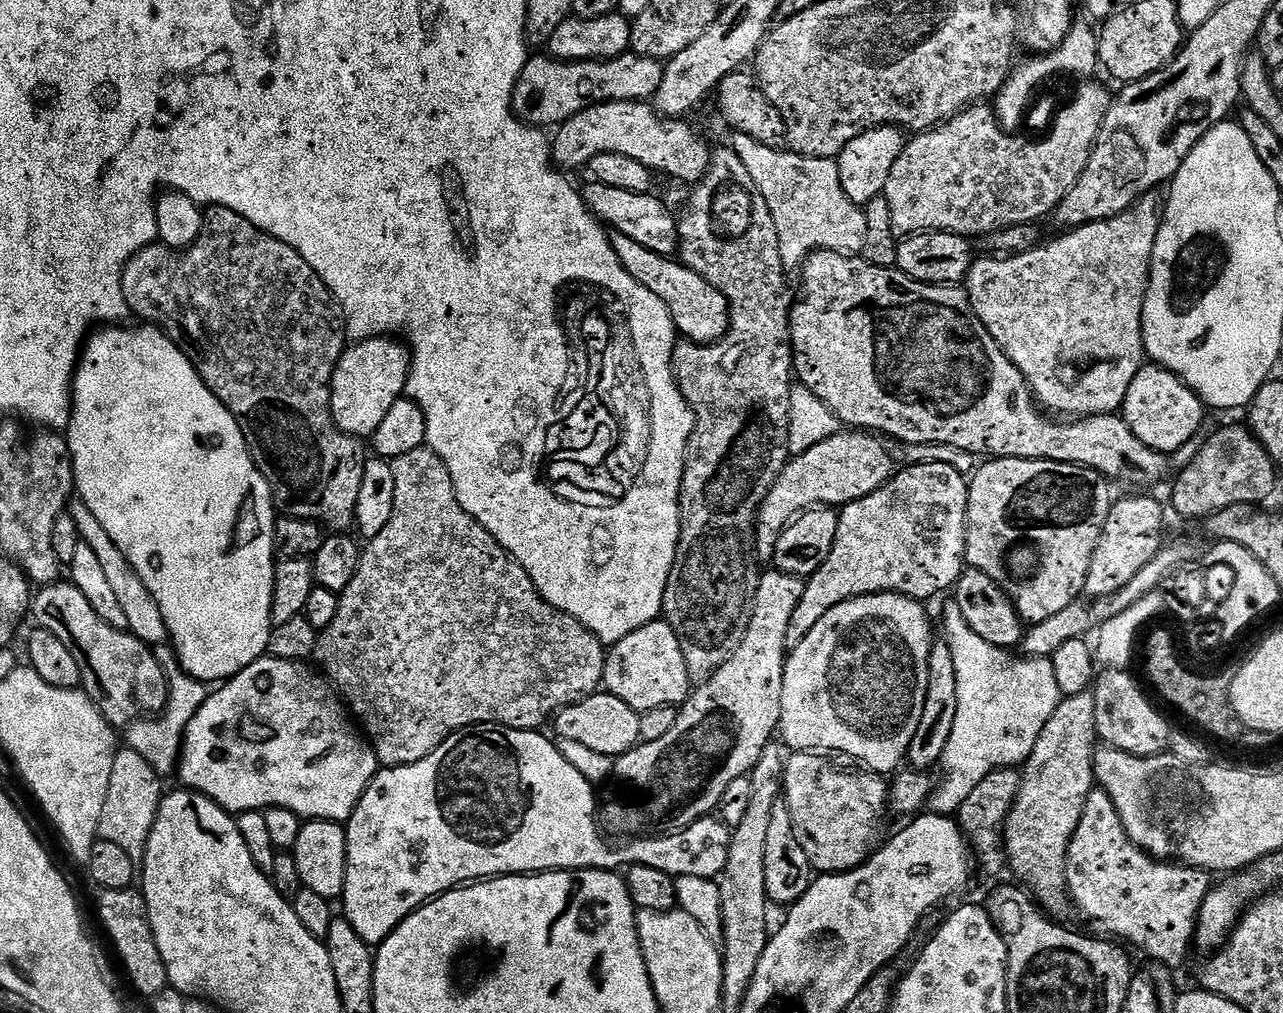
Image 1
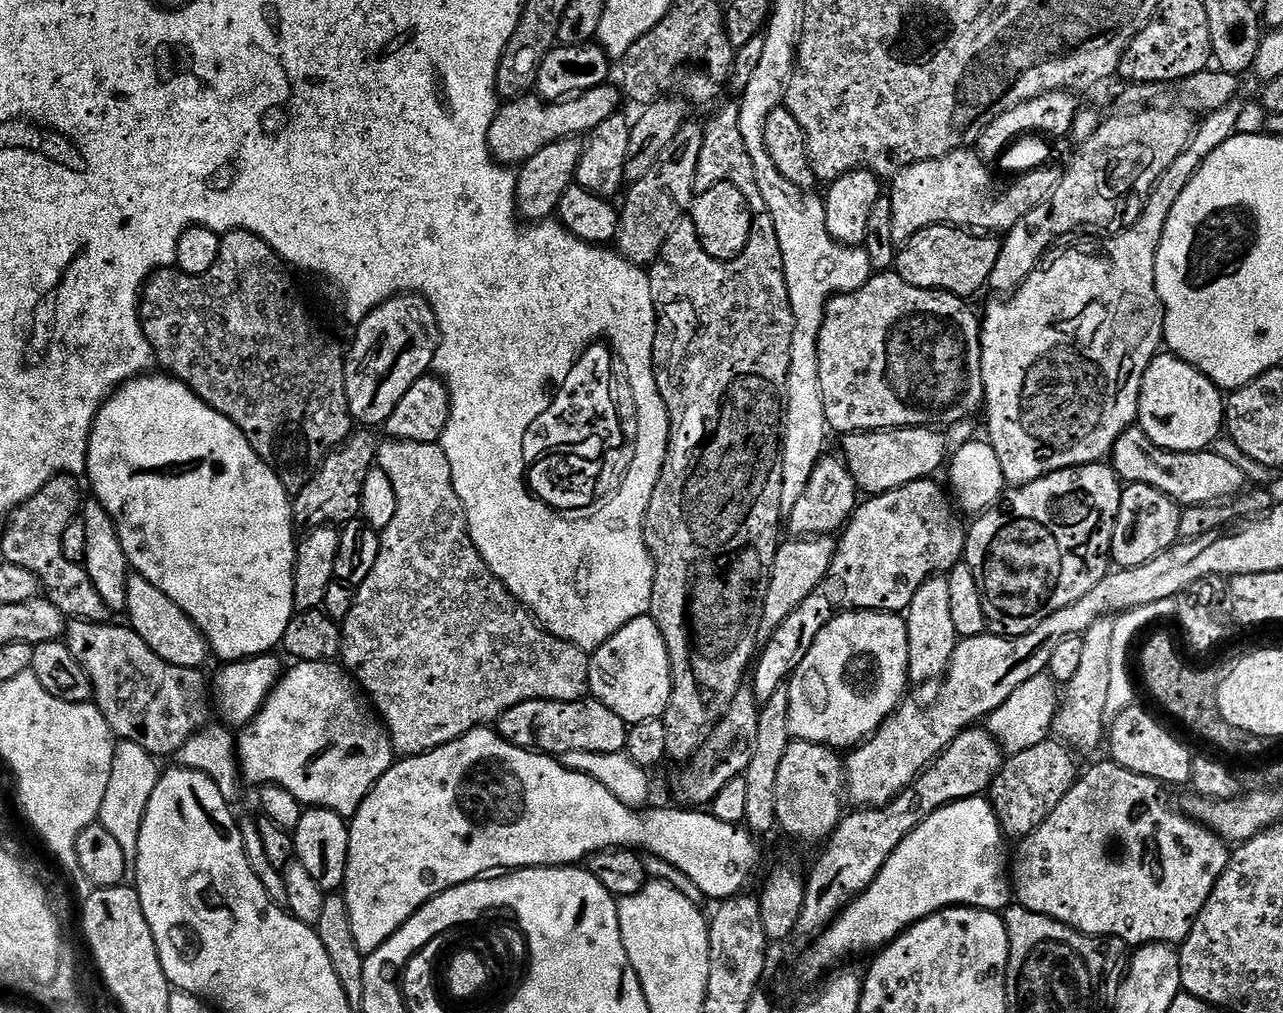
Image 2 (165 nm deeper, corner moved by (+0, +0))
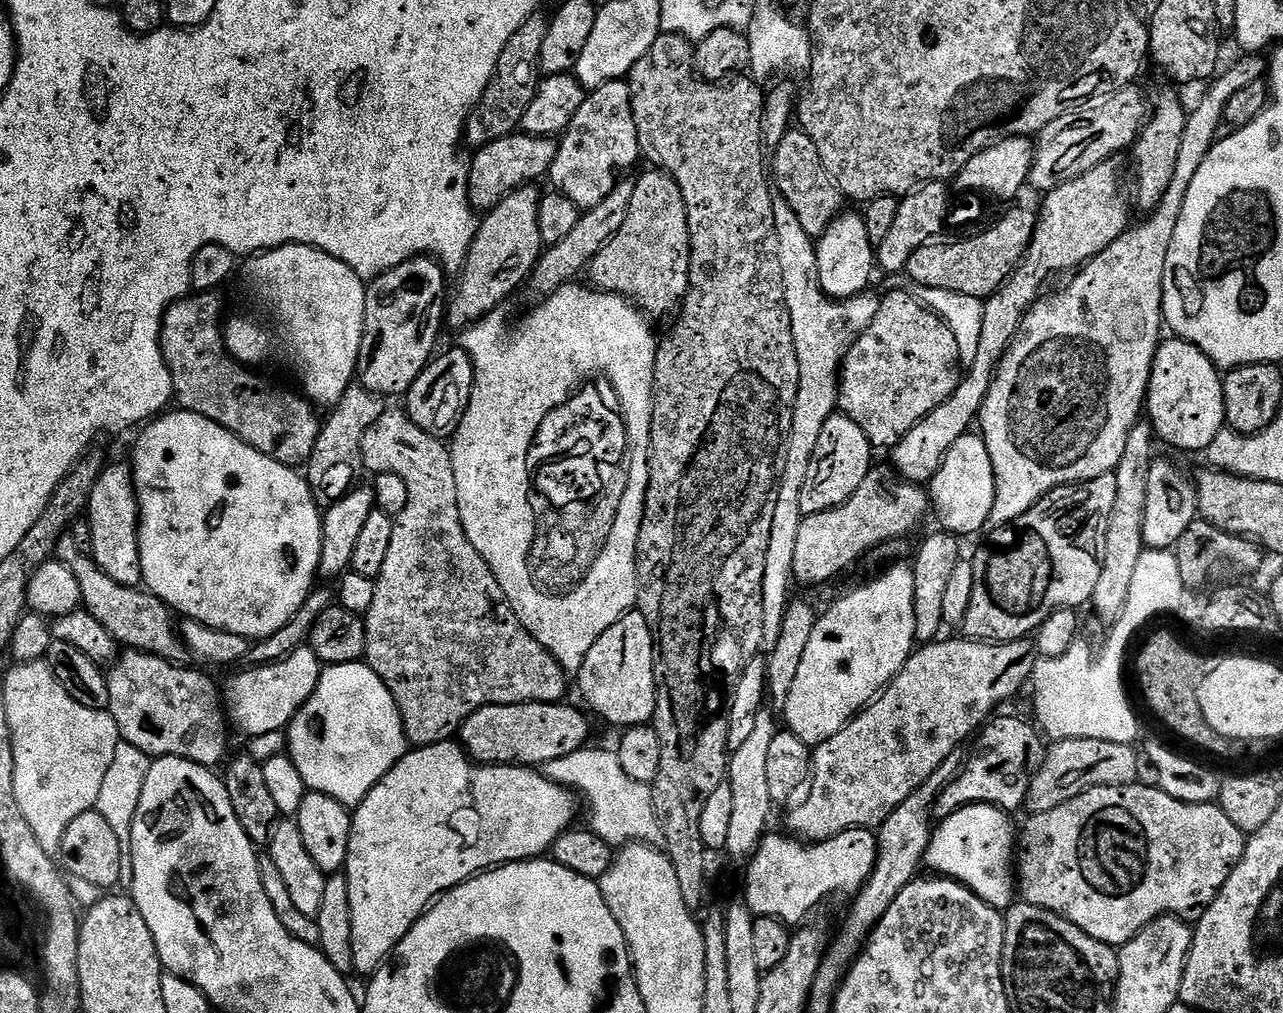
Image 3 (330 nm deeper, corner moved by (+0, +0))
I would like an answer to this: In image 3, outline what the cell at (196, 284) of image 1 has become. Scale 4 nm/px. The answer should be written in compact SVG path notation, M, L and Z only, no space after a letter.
M198 292L189 294L176 304L171 304L164 314L164 325L160 331L162 354L166 358L166 366L172 375L172 391L177 405L185 412L202 414L218 426L230 430L254 450L274 458L290 468L299 469L307 465L312 456L314 442L320 437L322 416L319 416L317 405L299 391L291 392L288 388L279 388L259 376L259 371L239 364L235 358L228 355L228 347L224 345L224 304L220 301L221 293Z

